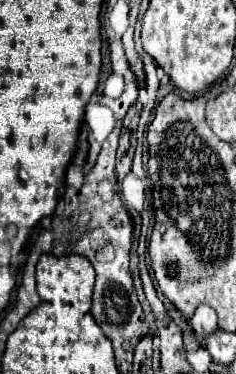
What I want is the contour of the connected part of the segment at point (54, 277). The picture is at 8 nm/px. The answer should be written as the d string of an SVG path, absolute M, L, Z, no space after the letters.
M43 253L39 263L37 263L37 291L41 295L41 303L51 303L55 307L67 307L71 309L77 307L81 313L87 313L91 307L91 293L93 293L93 283L95 283L95 271L91 261L77 257L77 255L47 255Z

